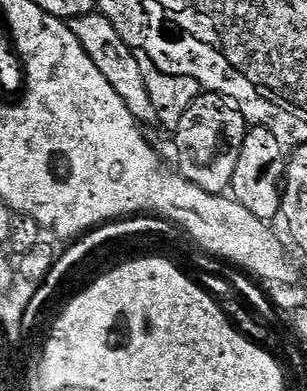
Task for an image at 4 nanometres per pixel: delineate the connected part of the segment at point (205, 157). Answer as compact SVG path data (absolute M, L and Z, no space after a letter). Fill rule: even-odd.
M211 91L201 92L184 114L179 129L174 133L176 145L180 148L180 176L202 187L202 191L227 194L249 128L250 122L234 98L223 97L222 94Z

